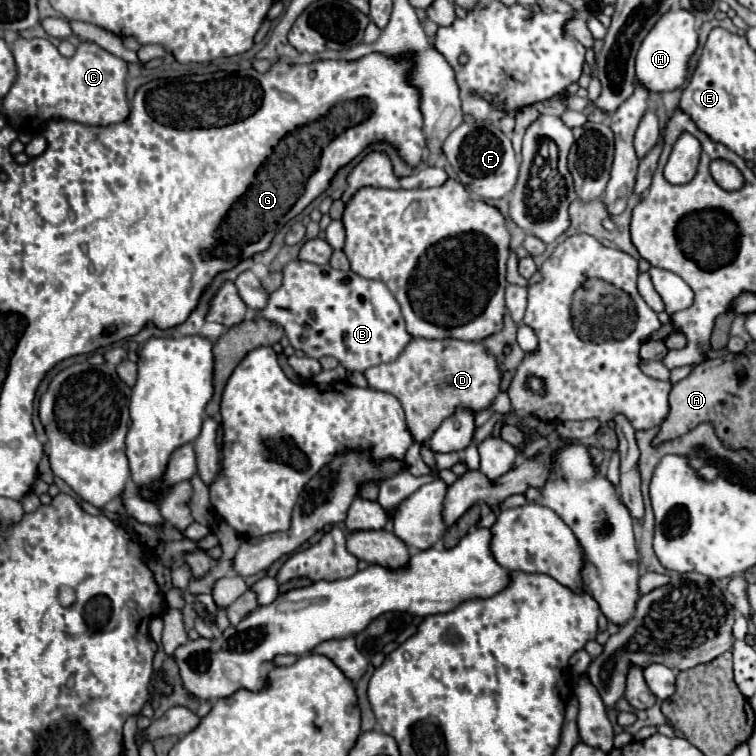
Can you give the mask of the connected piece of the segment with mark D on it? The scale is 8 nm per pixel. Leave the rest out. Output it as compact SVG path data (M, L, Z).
M412 338L398 360L372 366L364 376L370 388L394 394L400 400L406 412L408 430L416 442L428 440L434 430L438 430L438 426L458 410L458 406L466 406L472 414L492 406L500 394L502 382L500 364L484 344L456 338Z

